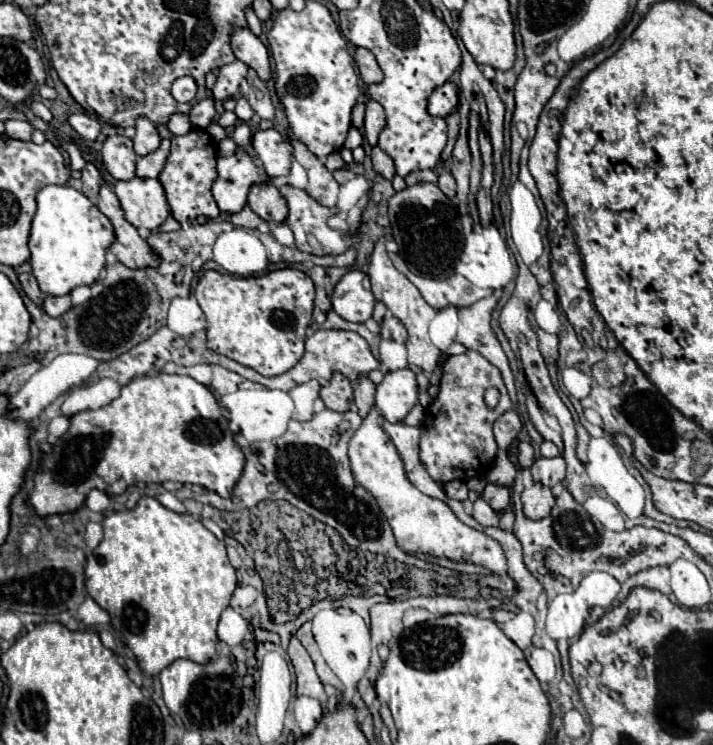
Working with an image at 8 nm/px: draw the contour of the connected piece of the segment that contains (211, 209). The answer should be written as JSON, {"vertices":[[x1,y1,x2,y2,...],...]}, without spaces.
{"vertices":[[192,128,186,136,172,136,170,156,158,180,164,188,172,216,182,222,192,222,198,216,218,218,220,210,212,198,212,182,216,178,216,144,202,128]]}

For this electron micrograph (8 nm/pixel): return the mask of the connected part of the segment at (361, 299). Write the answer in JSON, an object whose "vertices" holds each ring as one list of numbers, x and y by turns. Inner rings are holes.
{"vertices":[[350,270,342,276,332,292,332,308,338,316,344,316,348,322,366,322,374,312,374,294,370,280,360,270]]}

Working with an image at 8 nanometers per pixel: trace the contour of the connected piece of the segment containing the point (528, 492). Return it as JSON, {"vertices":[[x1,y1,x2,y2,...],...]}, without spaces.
{"vertices":[[534,484,522,492,522,504,524,504,526,518,540,520,540,518,548,516,552,506,554,506,552,490,542,486,542,484]]}

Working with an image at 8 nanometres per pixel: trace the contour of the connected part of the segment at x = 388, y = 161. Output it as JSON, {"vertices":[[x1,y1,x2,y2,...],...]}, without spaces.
{"vertices":[[374,146,374,148,372,148,370,158,372,158,374,170,376,170,376,172,380,172,386,180,392,180,392,176,396,174,396,168,394,168,392,158,390,158,386,152,382,152,378,146]]}

